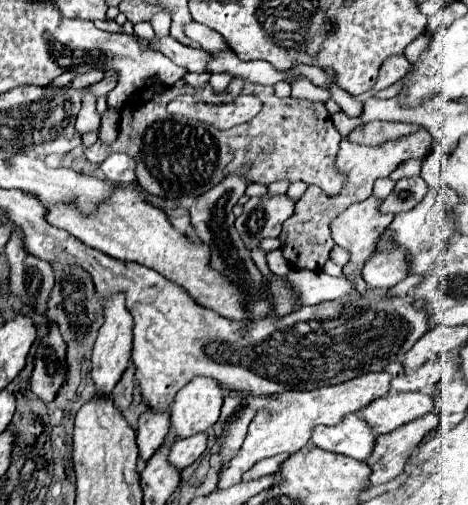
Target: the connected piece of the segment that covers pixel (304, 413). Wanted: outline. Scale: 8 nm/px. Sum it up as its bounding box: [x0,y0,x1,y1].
[217,362,405,488]

